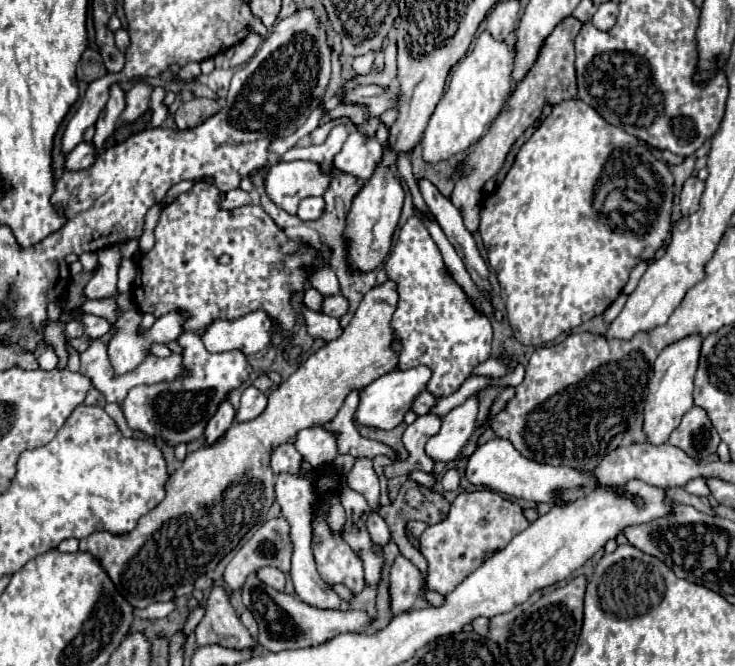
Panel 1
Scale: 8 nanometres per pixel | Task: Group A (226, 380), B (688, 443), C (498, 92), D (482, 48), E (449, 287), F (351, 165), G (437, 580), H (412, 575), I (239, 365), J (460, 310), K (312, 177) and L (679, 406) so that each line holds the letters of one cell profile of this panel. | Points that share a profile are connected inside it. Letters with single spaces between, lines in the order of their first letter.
A I
B
C D
E J
F
G
H
K
L

